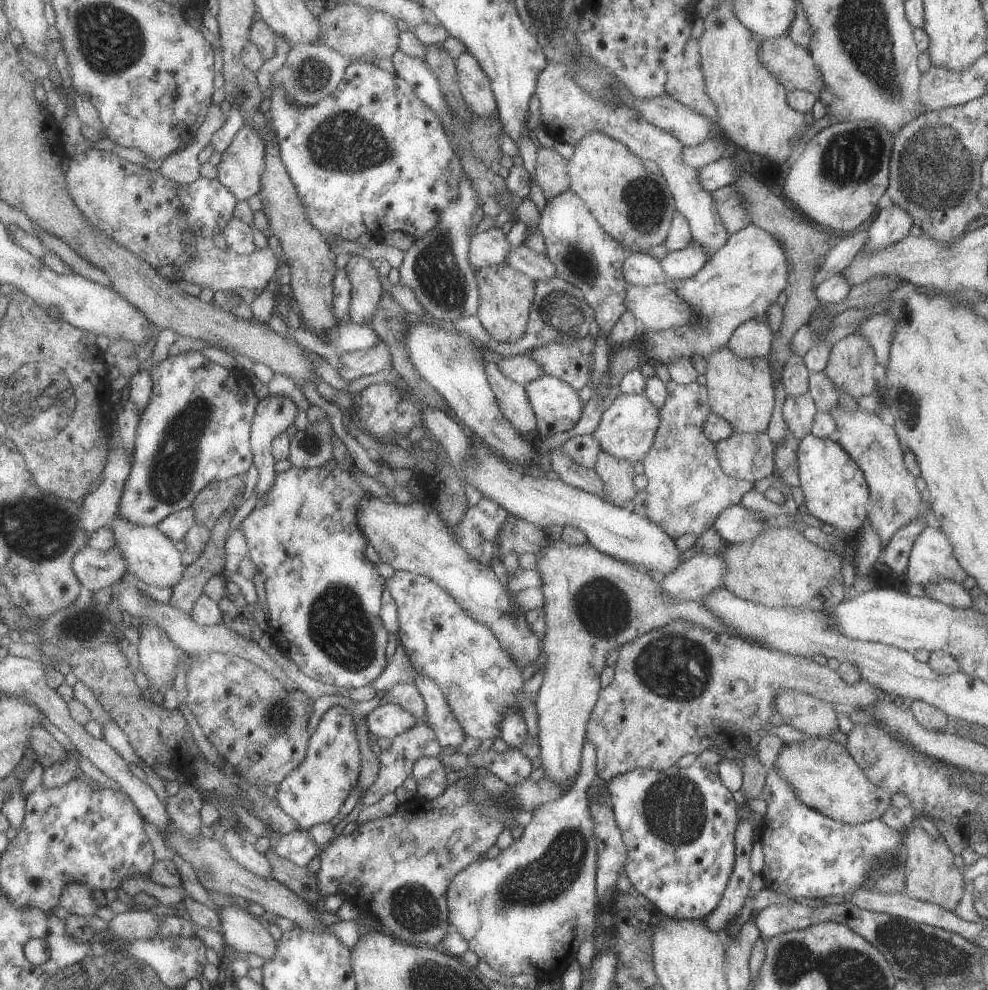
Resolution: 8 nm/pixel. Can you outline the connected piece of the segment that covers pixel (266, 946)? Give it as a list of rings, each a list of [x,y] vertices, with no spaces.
[[[234,905],[220,909],[218,931],[227,946],[236,952],[257,954],[265,961],[272,958],[276,953],[276,940],[269,935],[266,924]]]

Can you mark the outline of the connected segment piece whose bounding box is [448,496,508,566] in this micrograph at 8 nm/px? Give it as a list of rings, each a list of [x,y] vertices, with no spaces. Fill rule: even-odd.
[[[482,496],[477,504],[468,506],[459,523],[448,529],[456,536],[462,549],[476,561],[488,566],[491,558],[501,559],[494,542],[507,515],[502,506]]]

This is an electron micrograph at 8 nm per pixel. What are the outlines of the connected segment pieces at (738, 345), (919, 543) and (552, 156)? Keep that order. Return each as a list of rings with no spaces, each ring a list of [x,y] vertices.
[[[766,317],[761,321],[751,319],[736,326],[726,347],[738,357],[767,359],[772,341],[767,321]]]
[[[933,523],[914,538],[903,576],[907,583],[934,583],[949,579],[958,583],[968,574],[959,566],[945,533]]]
[[[537,147],[534,162],[536,183],[547,200],[569,189],[566,166],[567,161],[553,149]]]

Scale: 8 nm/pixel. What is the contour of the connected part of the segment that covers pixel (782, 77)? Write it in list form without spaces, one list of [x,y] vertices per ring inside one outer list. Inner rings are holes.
[[[788,34],[762,39],[758,58],[785,91],[806,90],[818,96],[822,89],[824,82],[812,56]]]

